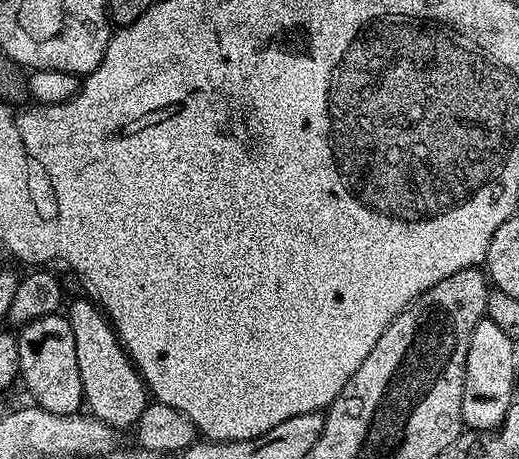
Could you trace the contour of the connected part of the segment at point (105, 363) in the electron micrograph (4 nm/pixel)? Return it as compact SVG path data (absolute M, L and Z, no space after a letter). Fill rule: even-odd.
M91 299L76 300L66 308L66 315L70 322L70 330L74 330L74 346L78 349L78 374L82 374L82 390L84 391L84 403L87 411L96 419L101 420L113 430L119 428L131 429L138 422L144 407L150 403L150 393L140 375L136 365L128 358L120 337L116 335L116 329L112 327L111 320Z

